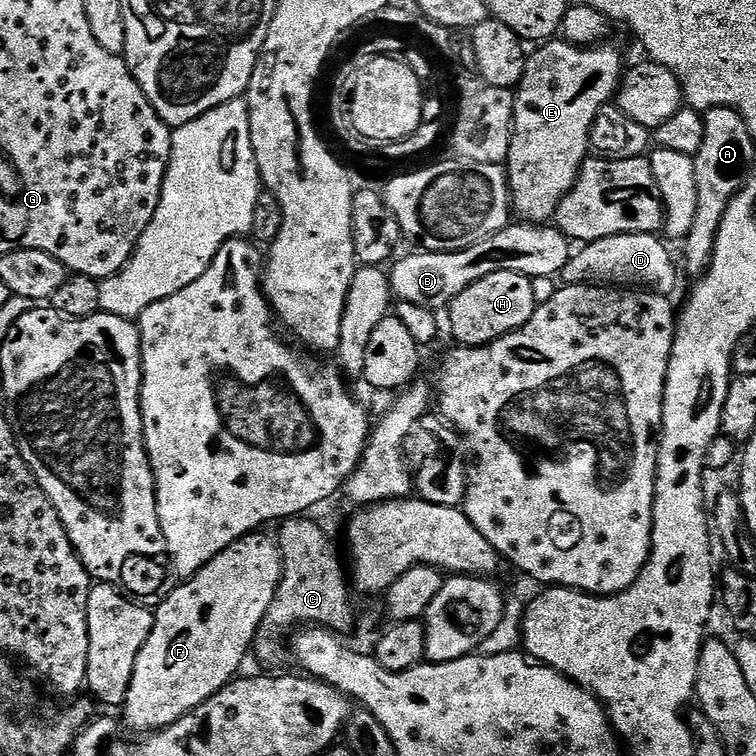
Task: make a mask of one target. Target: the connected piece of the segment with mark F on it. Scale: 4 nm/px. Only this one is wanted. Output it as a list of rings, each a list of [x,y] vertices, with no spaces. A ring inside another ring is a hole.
[[[249,534],[243,536],[240,540],[235,540],[230,546],[226,546],[226,550],[222,550],[210,562],[206,562],[206,566],[202,566],[194,575],[187,577],[186,582],[180,582],[180,585],[178,585],[176,589],[173,587],[171,591],[159,601],[159,603],[161,602],[160,605],[155,605],[150,638],[146,638],[146,646],[142,646],[142,650],[138,654],[138,662],[134,662],[134,674],[122,705],[122,711],[124,711],[122,720],[129,729],[137,728],[137,733],[147,734],[150,732],[158,732],[162,728],[169,728],[174,722],[181,720],[187,712],[193,712],[199,704],[209,700],[219,688],[223,688],[225,684],[229,683],[229,681],[239,673],[236,671],[239,670],[240,663],[244,660],[244,655],[250,652],[250,649],[255,645],[256,631],[259,630],[260,623],[262,623],[264,616],[270,610],[270,602],[274,602],[276,591],[280,585],[282,572],[279,543],[277,543],[273,537],[271,540],[268,536],[260,535],[264,534]]]

